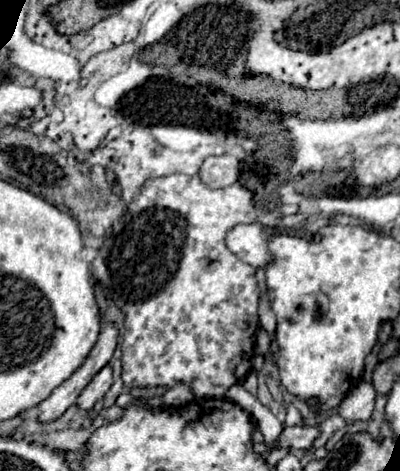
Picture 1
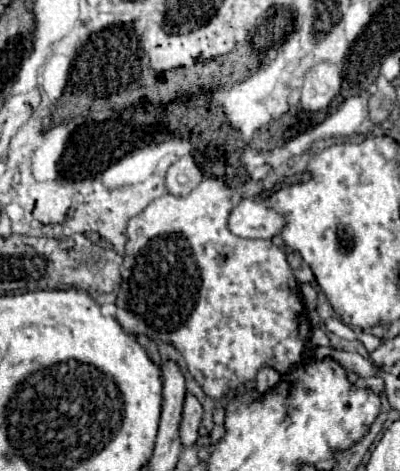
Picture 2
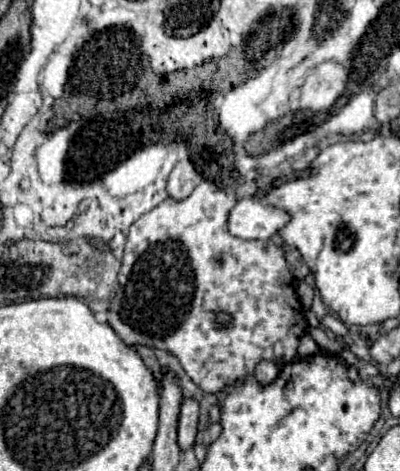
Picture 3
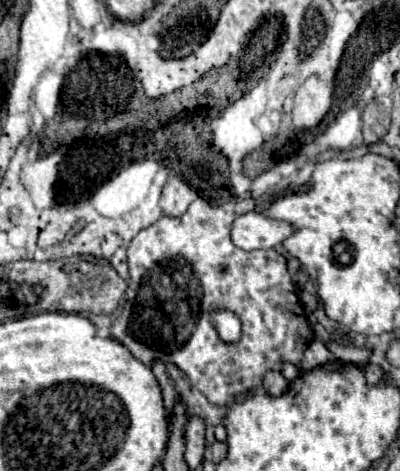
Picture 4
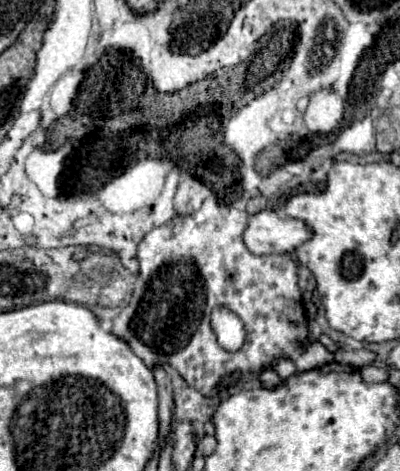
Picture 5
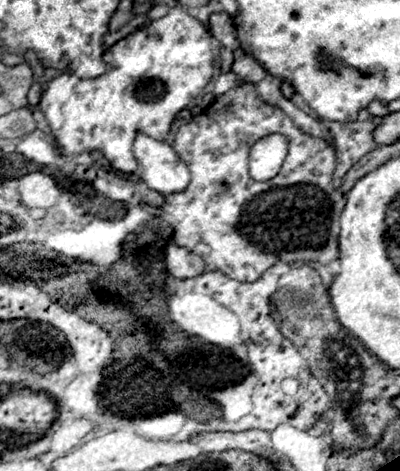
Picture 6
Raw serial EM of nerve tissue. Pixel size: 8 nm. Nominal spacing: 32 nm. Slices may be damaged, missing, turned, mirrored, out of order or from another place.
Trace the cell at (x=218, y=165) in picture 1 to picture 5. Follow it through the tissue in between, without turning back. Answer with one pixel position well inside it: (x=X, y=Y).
(x=190, y=196)

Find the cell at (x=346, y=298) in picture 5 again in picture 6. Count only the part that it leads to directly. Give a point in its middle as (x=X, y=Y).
(x=159, y=69)

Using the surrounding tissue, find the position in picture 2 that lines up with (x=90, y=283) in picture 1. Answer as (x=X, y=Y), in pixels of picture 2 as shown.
(x=126, y=331)

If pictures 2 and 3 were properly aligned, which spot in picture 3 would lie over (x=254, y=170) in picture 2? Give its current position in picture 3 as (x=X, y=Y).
(x=249, y=169)

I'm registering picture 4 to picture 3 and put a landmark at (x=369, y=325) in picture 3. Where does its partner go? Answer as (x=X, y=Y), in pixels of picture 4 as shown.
(x=380, y=333)

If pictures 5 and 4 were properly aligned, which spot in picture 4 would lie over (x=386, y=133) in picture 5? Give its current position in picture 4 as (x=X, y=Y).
(x=373, y=126)

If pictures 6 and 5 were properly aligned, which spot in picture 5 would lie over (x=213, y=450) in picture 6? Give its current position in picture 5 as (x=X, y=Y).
(x=13, y=125)

